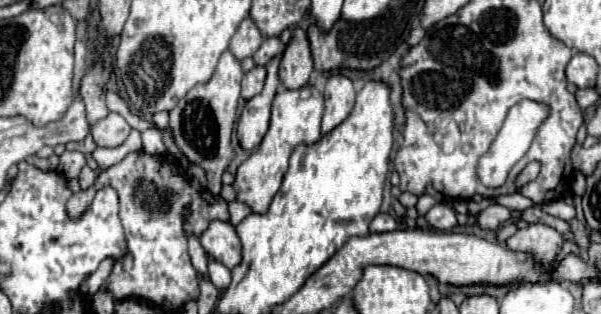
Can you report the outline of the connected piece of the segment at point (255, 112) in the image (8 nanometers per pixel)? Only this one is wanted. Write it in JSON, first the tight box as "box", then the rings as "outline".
{"box":[237,58,279,152],"outline":[[[275,58],[269,66],[267,66],[267,80],[265,80],[265,88],[259,96],[247,100],[241,118],[237,122],[237,138],[241,142],[241,146],[249,152],[253,152],[267,128],[269,128],[269,116],[271,116],[271,102],[275,98],[275,92],[279,88],[279,76],[277,76],[277,66],[279,66],[279,58]]]}

